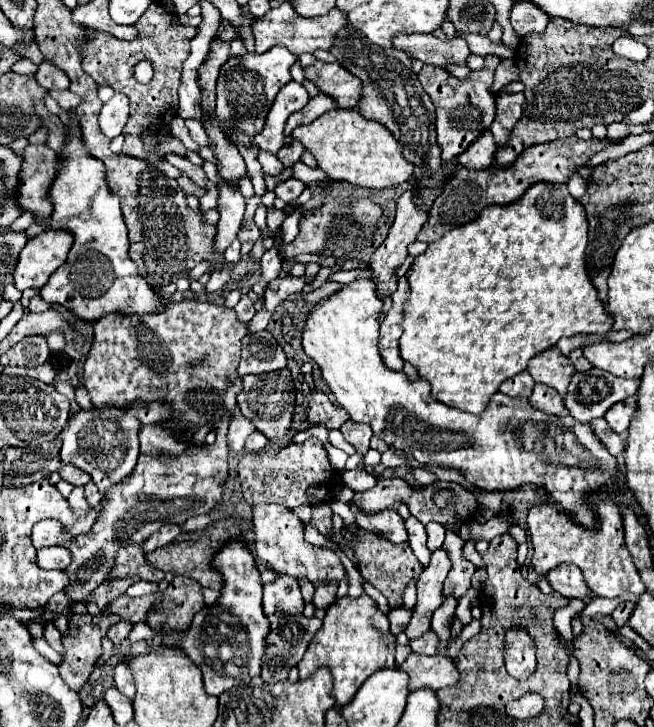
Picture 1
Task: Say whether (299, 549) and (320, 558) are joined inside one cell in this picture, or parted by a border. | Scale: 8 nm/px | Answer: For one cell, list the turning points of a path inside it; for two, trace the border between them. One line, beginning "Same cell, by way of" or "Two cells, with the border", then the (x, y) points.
Same cell, by way of (320, 563)

